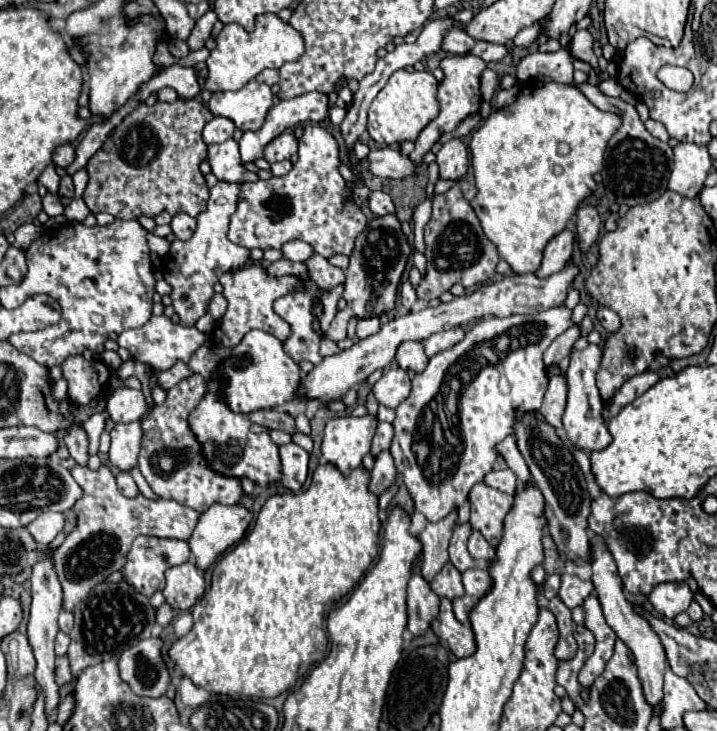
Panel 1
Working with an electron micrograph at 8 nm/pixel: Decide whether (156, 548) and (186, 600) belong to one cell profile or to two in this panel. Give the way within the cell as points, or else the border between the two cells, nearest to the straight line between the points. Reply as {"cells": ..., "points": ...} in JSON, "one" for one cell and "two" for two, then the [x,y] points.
{"cells":"two","points":[[162,591],[166,585],[165,573],[167,572],[167,569],[191,561]]}

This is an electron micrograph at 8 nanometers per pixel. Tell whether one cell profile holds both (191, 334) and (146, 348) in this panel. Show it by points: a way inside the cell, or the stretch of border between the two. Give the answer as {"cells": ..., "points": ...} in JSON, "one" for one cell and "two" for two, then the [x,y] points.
{"cells":"one","points":[[166,343],[150,348]]}

